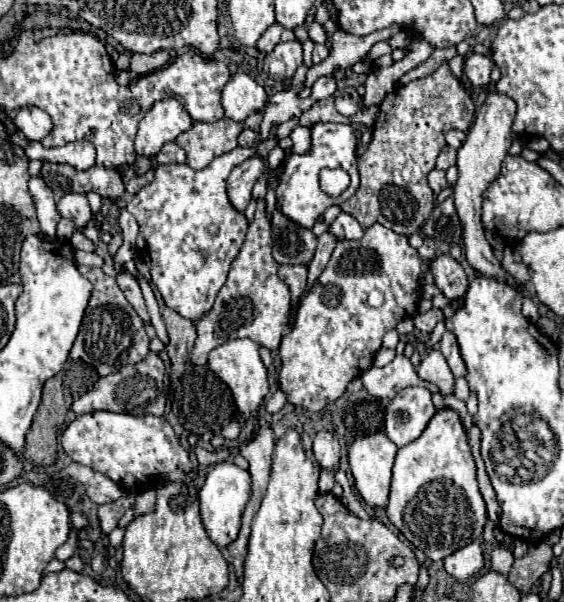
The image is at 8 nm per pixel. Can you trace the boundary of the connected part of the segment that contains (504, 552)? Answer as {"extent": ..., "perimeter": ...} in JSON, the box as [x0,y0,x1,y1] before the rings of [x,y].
{"extent":[491,547,513,575],"perimeter":[[[495,547],[493,549],[493,555],[491,555],[491,569],[501,573],[501,575],[507,575],[509,569],[513,565],[513,555],[509,549],[505,547]]]}

